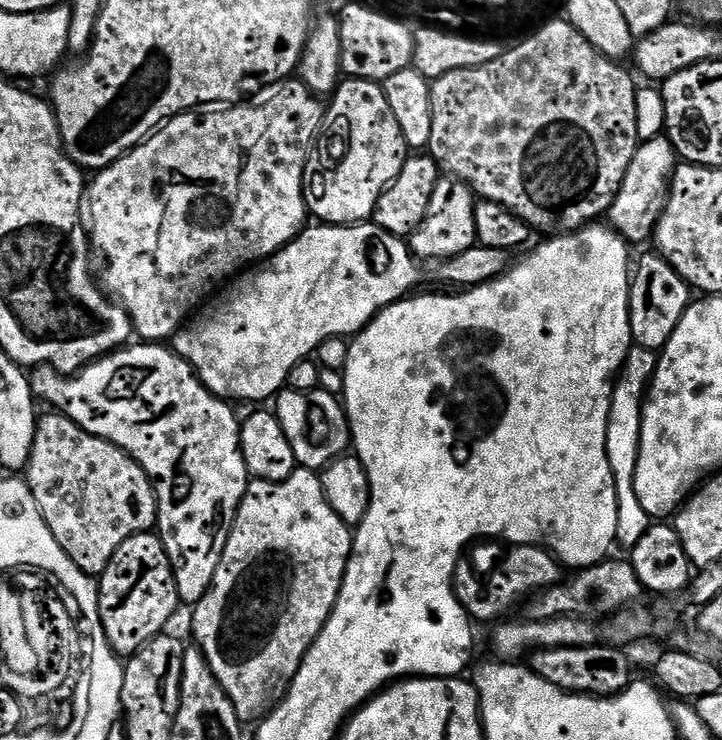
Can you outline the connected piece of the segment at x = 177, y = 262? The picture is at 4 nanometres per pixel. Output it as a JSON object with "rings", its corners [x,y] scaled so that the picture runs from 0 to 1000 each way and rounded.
{"rings":[[[400,105],[392,109],[389,119],[393,120],[378,135],[371,135],[367,141],[334,139],[331,143],[310,143],[303,149],[252,151],[217,173],[198,195],[191,195],[187,200],[173,205],[168,216],[159,216],[150,227],[137,228],[129,236],[133,238],[129,243],[126,239],[119,254],[119,292],[125,299],[126,328],[132,339],[134,335],[144,345],[145,354],[150,355],[144,362],[145,385],[143,384],[143,388],[151,401],[159,403],[175,418],[179,430],[183,431],[187,453],[195,461],[237,461],[238,455],[255,442],[262,428],[301,393],[299,384],[309,385],[339,359],[364,354],[381,341],[389,341],[414,314],[421,312],[424,307],[421,296],[428,296],[429,292],[427,278],[421,274],[421,231],[427,223],[427,207],[432,204],[435,191],[449,166],[452,141],[414,105]]]}

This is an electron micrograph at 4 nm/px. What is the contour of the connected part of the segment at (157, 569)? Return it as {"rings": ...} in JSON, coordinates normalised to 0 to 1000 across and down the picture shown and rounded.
{"rings":[[[215,718],[193,719],[163,743],[136,781],[139,792],[139,841],[150,864],[148,870],[168,889],[184,886],[213,861],[223,858],[251,820],[249,804],[241,786],[241,770],[227,735]]]}

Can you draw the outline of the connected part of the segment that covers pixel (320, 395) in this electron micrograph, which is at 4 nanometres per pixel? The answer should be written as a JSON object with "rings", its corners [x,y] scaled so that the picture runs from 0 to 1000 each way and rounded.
{"rings":[[[395,523],[381,536],[380,555],[385,570],[391,570],[391,581],[407,607],[407,619],[414,631],[446,635],[483,609],[488,577],[482,573],[482,558],[476,555],[475,545],[457,531],[447,527],[414,530]]]}

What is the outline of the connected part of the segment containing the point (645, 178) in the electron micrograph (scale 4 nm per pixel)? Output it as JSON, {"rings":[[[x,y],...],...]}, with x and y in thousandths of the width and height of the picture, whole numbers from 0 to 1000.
{"rings":[[[924,182],[888,188],[878,214],[873,214],[873,230],[867,230],[867,241],[861,241],[861,251],[839,288],[841,301],[852,308],[853,315],[870,326],[871,331],[892,330],[896,324],[899,328],[904,323],[909,303],[914,299],[914,291],[925,272],[931,235],[938,220],[936,204]]]}

